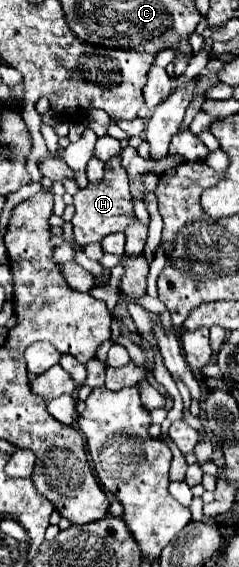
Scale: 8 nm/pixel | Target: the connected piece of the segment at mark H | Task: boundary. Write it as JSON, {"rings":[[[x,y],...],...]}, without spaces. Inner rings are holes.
{"rings":[[[112,156],[104,164],[104,178],[100,184],[88,184],[86,188],[80,188],[74,194],[74,240],[80,246],[86,246],[90,242],[100,242],[104,236],[112,232],[122,232],[126,226],[134,222],[134,198],[130,192],[130,180],[126,170],[122,168],[120,156]]]}

